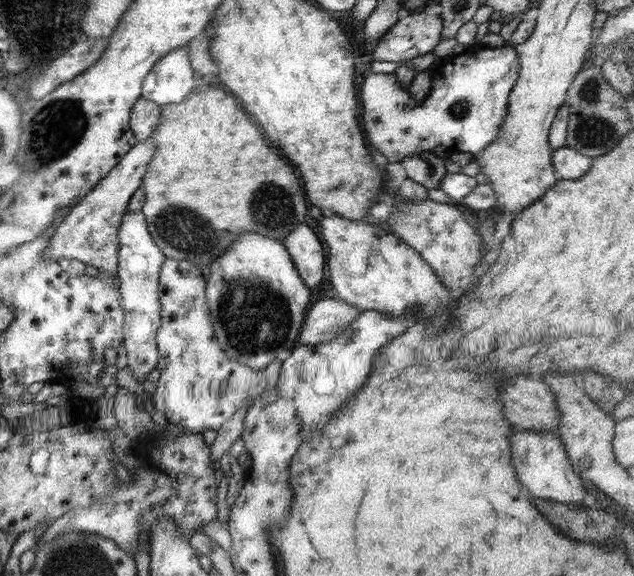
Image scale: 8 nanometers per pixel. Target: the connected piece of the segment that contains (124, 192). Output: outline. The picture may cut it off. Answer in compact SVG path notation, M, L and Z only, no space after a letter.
M147 138L136 144L88 194L83 196L49 240L48 247L44 249L46 258L54 262L61 258L76 259L85 265L93 265L99 271L117 276L118 229L128 211L133 194L142 187L145 172L157 152L157 145L153 141L153 138Z

